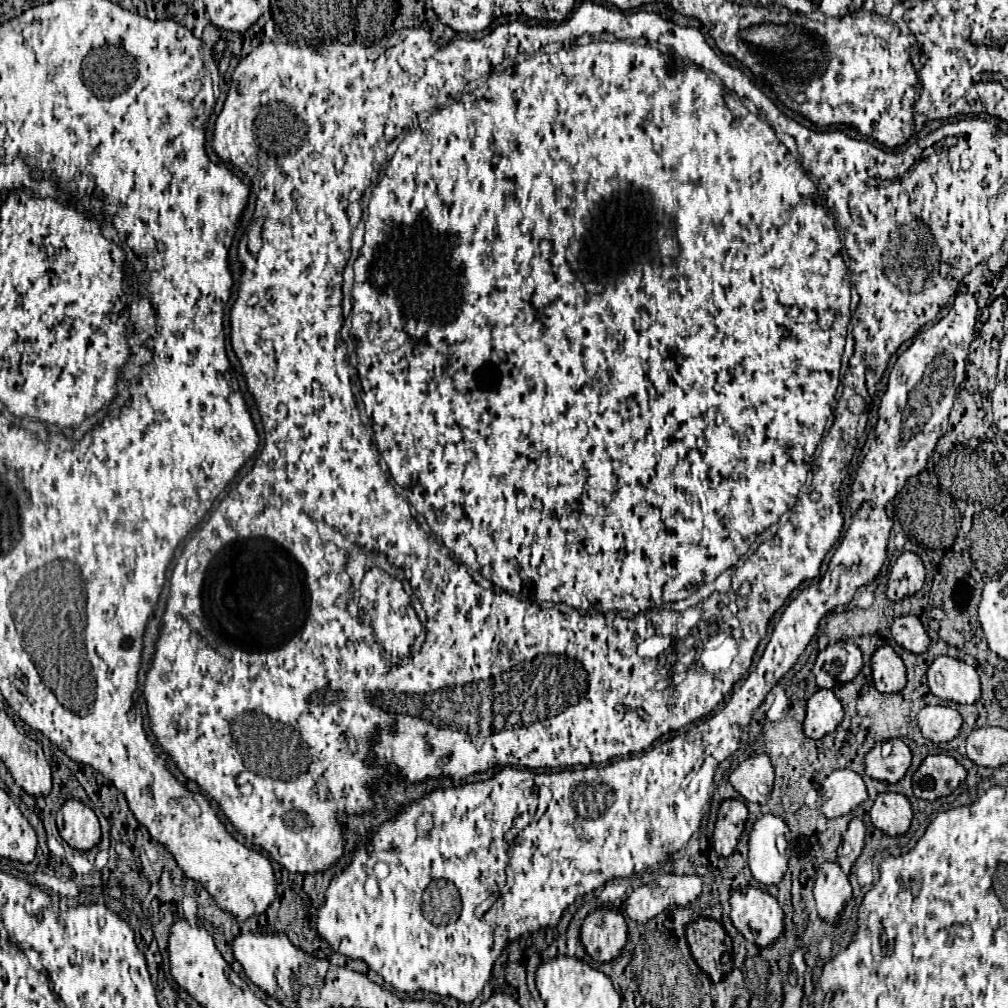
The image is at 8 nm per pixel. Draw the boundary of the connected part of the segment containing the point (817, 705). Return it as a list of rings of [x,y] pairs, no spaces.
[[[817,690],[807,702],[803,730],[809,738],[823,738],[843,720],[843,706],[833,690]]]

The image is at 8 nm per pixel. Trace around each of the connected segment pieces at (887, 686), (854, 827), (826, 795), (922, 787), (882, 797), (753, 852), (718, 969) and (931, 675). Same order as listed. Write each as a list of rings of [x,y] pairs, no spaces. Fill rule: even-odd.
[[[881,646],[871,658],[871,676],[879,692],[899,692],[905,686],[905,664],[891,646]]]
[[[853,818],[853,820],[849,822],[847,832],[843,834],[843,840],[851,846],[851,852],[849,852],[847,856],[843,856],[841,860],[837,860],[837,862],[841,864],[841,868],[843,868],[845,874],[851,872],[853,862],[859,858],[859,854],[861,854],[861,850],[863,850],[863,838],[865,838],[865,826],[863,826],[863,822],[861,822],[859,818]]]
[[[833,770],[821,784],[821,812],[827,818],[849,814],[867,800],[863,778],[853,770]]]
[[[929,754],[913,774],[913,794],[923,800],[935,800],[951,794],[963,782],[967,770],[947,754]]]
[[[881,792],[871,806],[871,822],[889,836],[905,834],[911,818],[911,804],[899,792]]]
[[[773,814],[759,816],[749,832],[749,868],[753,872],[753,878],[767,886],[779,884],[787,870],[789,856],[779,854],[775,846],[775,838],[779,834],[791,838],[787,824]]]
[[[697,918],[685,926],[687,944],[697,966],[713,980],[719,982],[725,976],[721,956],[731,950],[731,938],[723,926],[711,918]]]
[[[939,656],[927,670],[929,688],[935,696],[957,704],[973,704],[981,696],[979,676],[973,666],[951,656]]]

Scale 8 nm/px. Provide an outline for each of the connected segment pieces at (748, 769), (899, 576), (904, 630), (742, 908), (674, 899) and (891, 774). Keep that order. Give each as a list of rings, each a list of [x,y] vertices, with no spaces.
[[[757,754],[743,760],[729,776],[731,786],[749,802],[765,804],[767,796],[759,794],[759,786],[773,784],[773,766],[767,754]]]
[[[903,552],[891,568],[889,582],[887,582],[887,596],[891,600],[897,600],[895,588],[899,586],[901,580],[907,580],[909,594],[915,594],[917,590],[921,590],[923,580],[925,580],[925,568],[923,568],[921,558],[915,552]]]
[[[899,616],[891,624],[891,636],[893,640],[903,646],[905,650],[913,654],[923,654],[929,646],[929,636],[925,634],[925,628],[921,626],[917,616]]]
[[[753,886],[733,890],[729,906],[733,926],[749,942],[767,946],[783,932],[783,910],[767,890]]]
[[[663,874],[657,880],[635,888],[627,898],[627,916],[635,922],[647,922],[669,906],[687,906],[701,894],[699,876]]]
[[[893,738],[893,750],[889,756],[881,756],[881,742],[877,742],[865,756],[865,772],[871,778],[885,782],[899,782],[907,768],[911,766],[911,752],[907,744],[899,738]]]

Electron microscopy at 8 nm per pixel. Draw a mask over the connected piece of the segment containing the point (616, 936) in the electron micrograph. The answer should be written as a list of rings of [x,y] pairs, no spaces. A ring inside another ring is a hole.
[[[597,908],[581,924],[581,942],[587,954],[597,962],[609,962],[619,956],[627,942],[627,924],[623,914]]]

